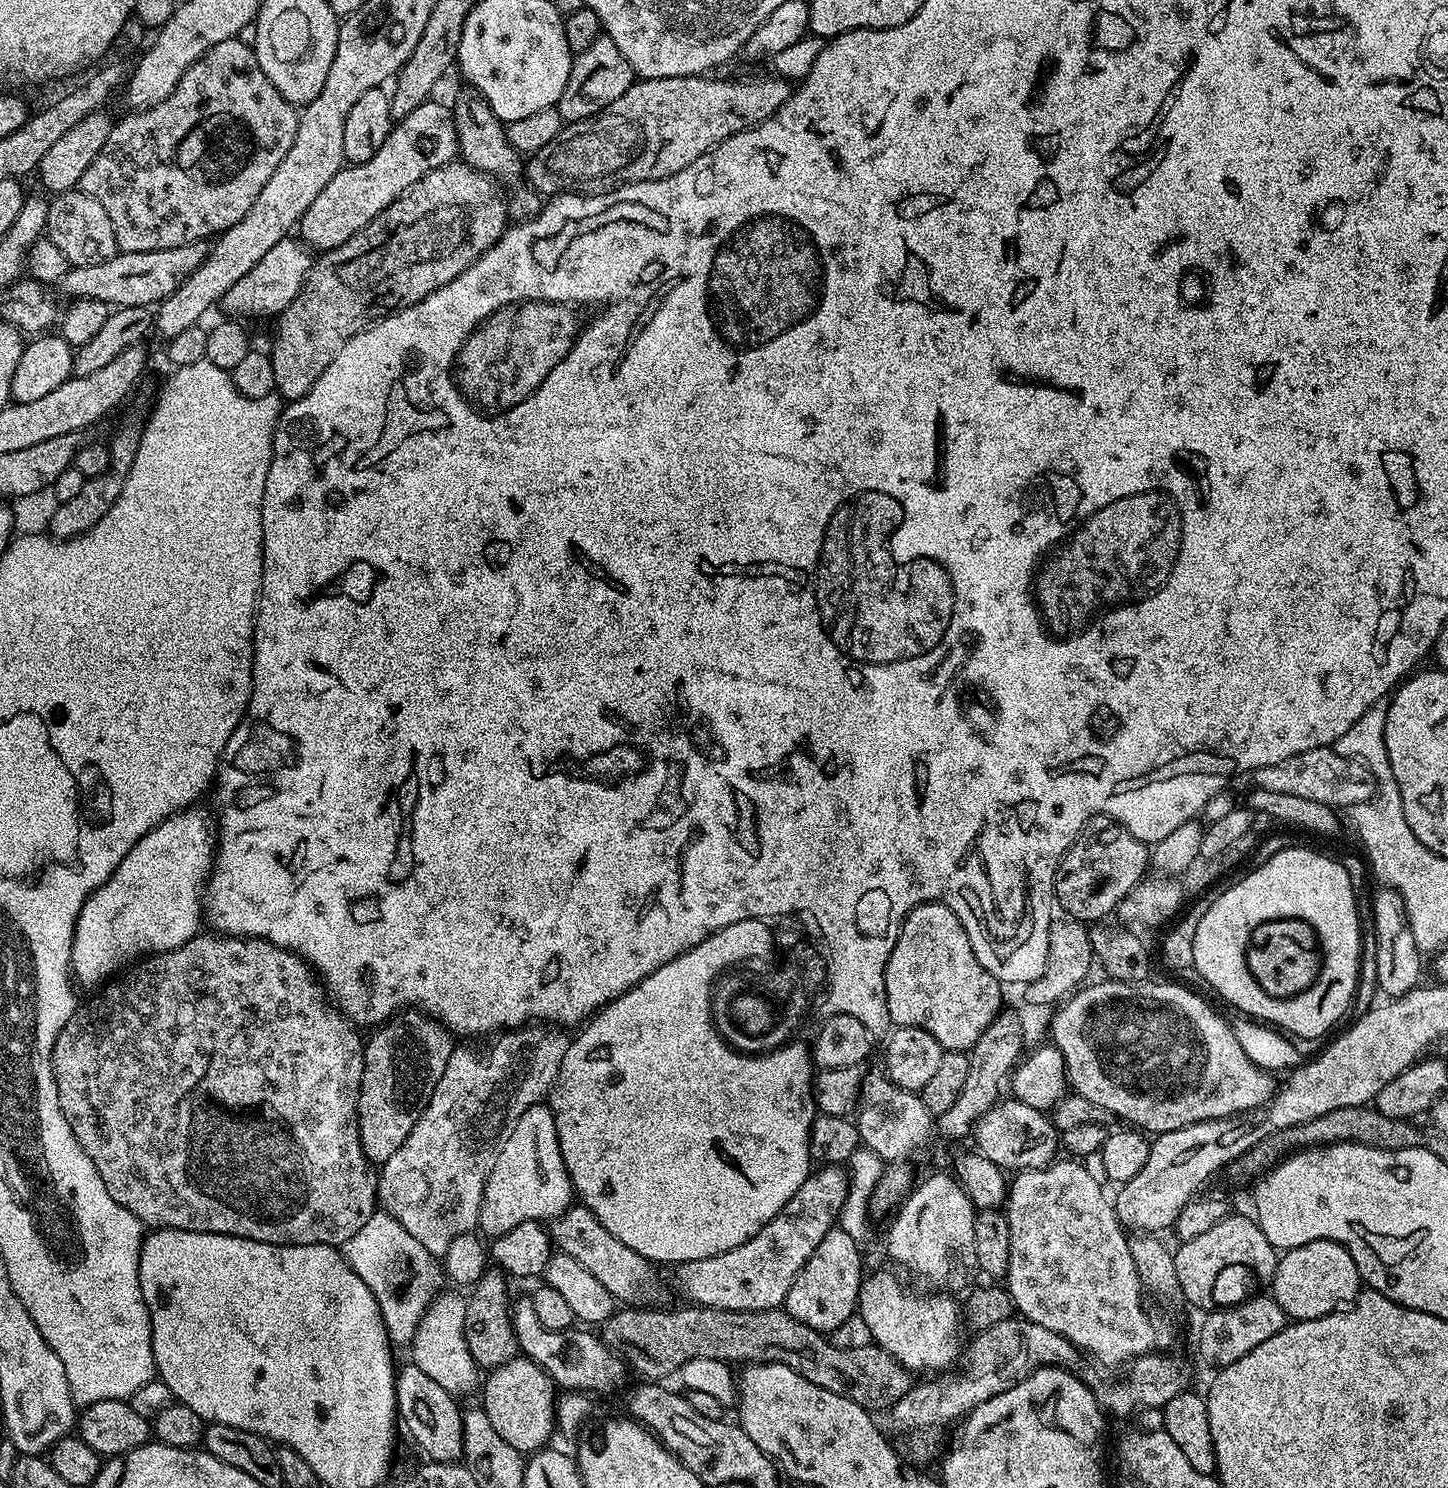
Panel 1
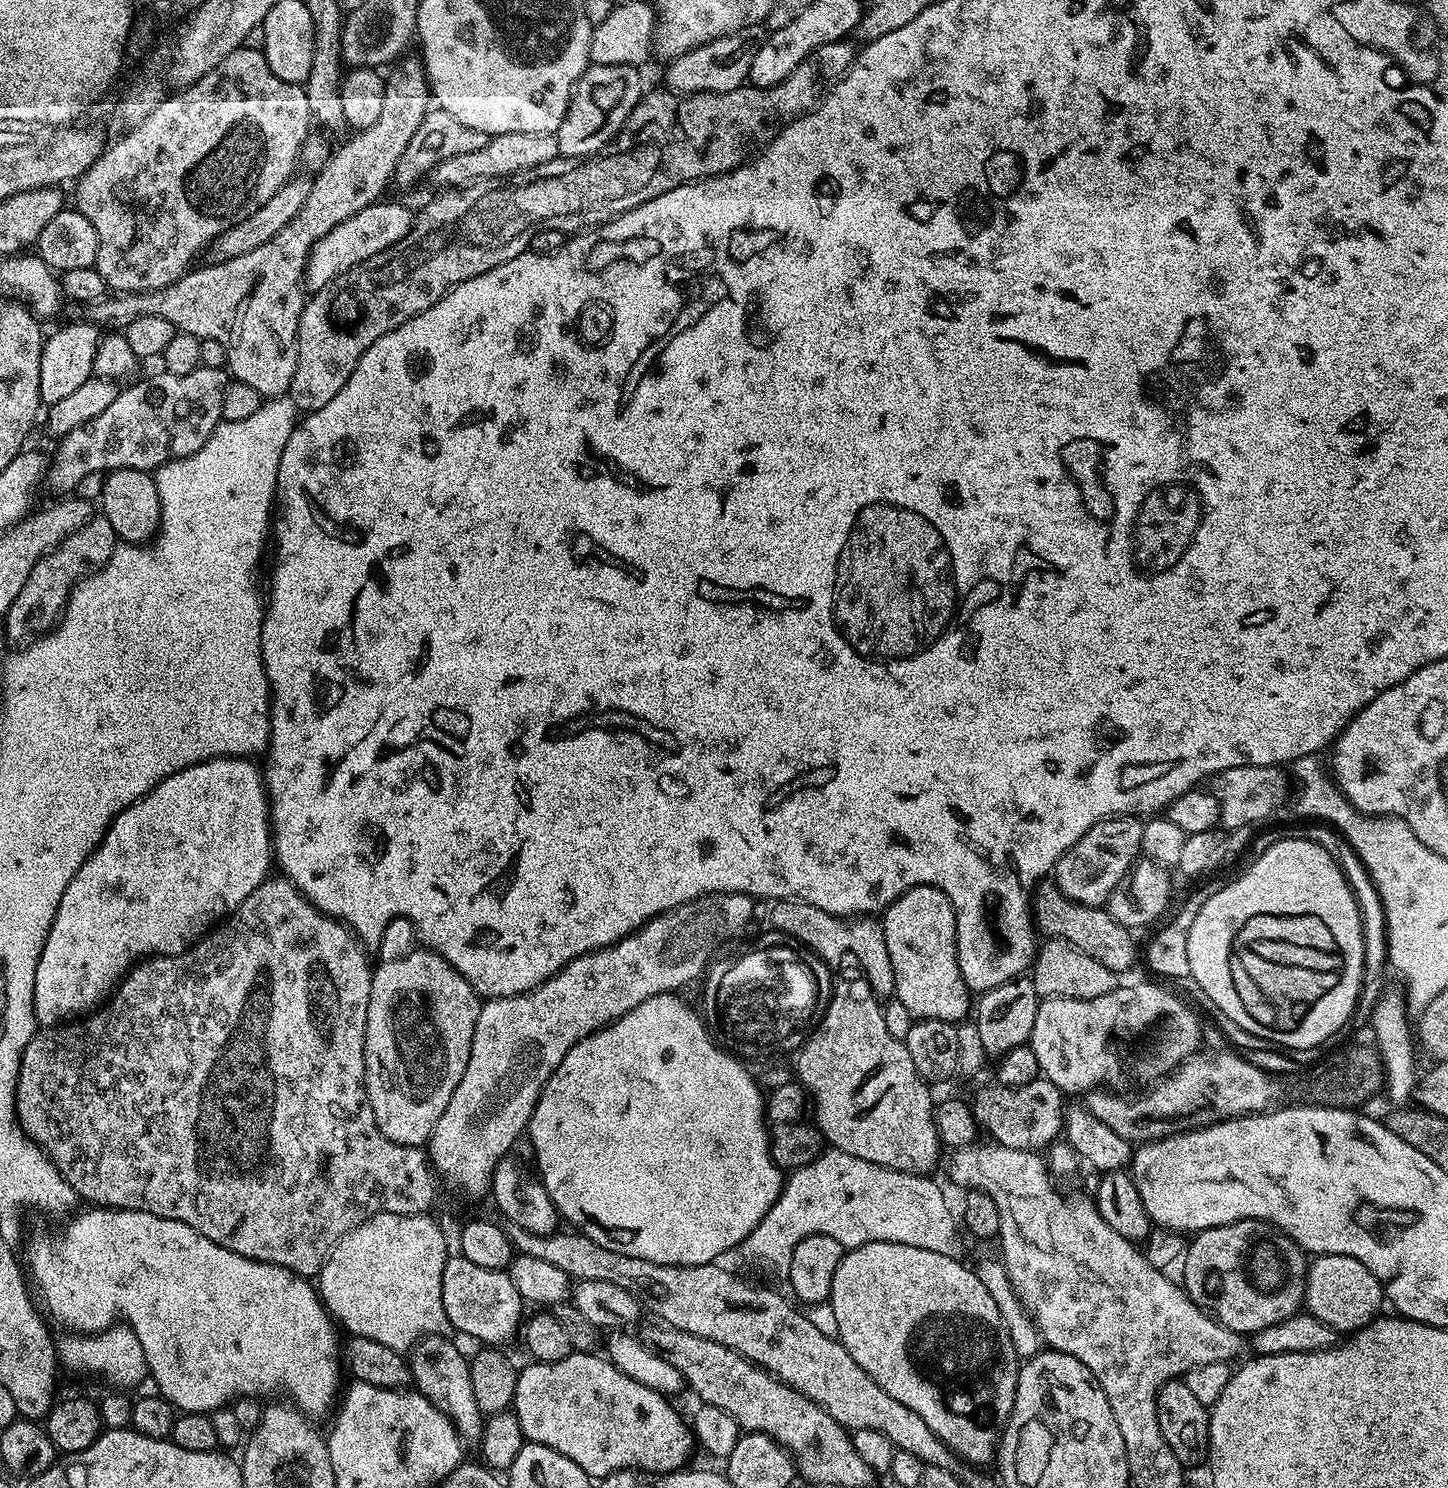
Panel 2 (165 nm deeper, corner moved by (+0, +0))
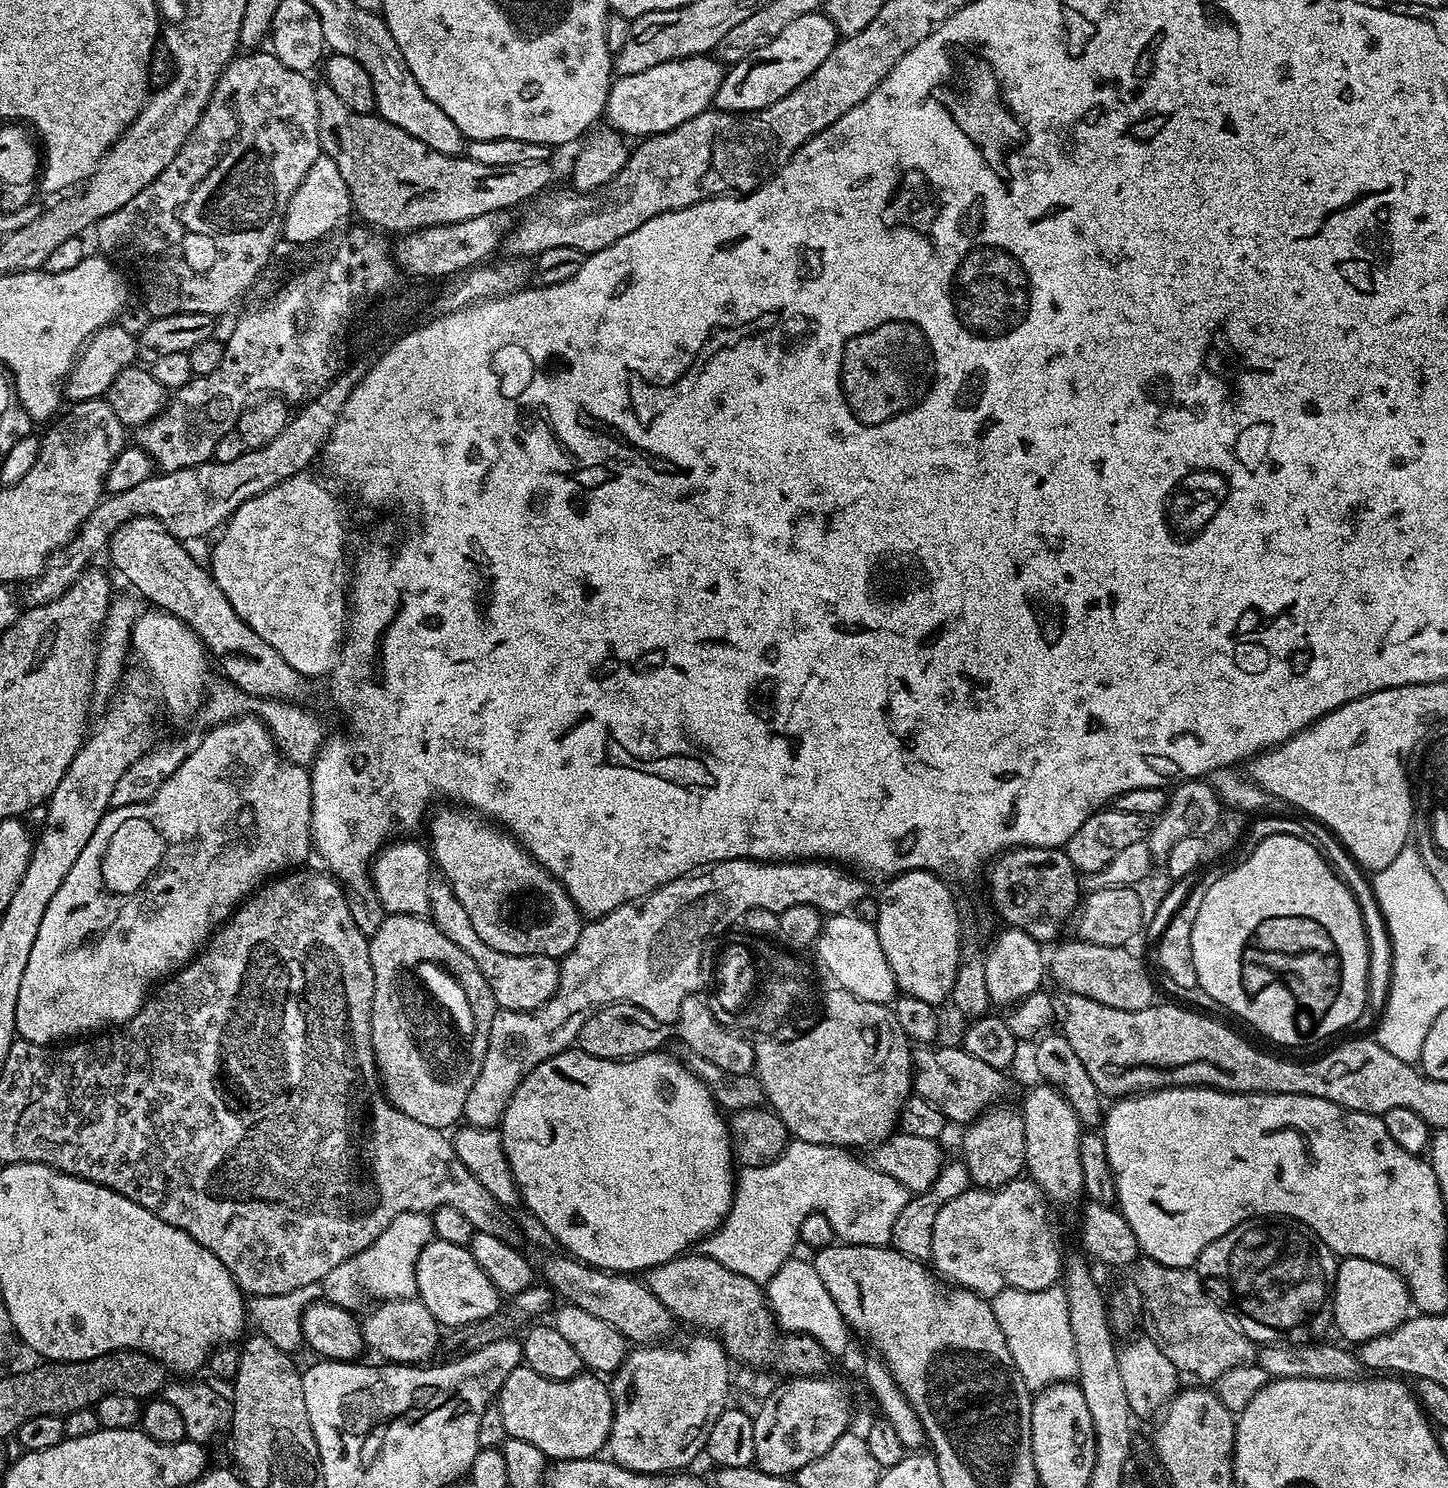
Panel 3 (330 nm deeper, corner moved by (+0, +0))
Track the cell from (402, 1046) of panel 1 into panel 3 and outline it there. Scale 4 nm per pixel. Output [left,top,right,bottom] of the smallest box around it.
[368,915,498,1130]

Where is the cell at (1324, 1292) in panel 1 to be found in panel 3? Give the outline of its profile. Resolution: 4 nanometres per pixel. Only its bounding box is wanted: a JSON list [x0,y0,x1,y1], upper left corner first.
[1330,1256,1413,1346]

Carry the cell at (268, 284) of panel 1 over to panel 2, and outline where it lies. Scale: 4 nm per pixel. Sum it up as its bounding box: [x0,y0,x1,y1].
[304,202,414,293]

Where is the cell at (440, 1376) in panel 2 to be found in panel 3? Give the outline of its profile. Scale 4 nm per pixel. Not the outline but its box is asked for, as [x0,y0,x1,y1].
[362,1298,442,1365]

